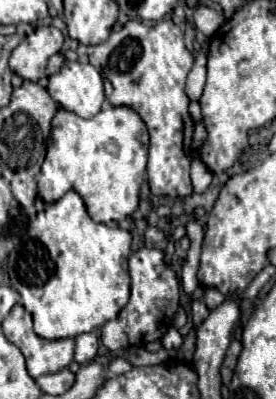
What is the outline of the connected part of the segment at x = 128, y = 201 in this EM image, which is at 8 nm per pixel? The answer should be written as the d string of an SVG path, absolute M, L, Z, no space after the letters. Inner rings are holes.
M105 106L97 116L87 120L59 108L53 118L47 156L37 174L38 197L45 202L55 202L65 192L75 190L81 194L87 212L95 222L119 222L131 216L139 206L147 150L147 126L139 114L127 106Z

